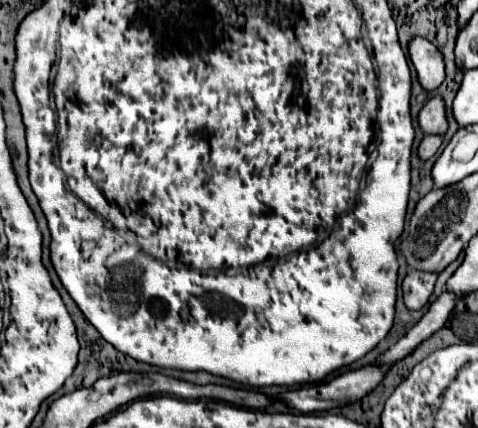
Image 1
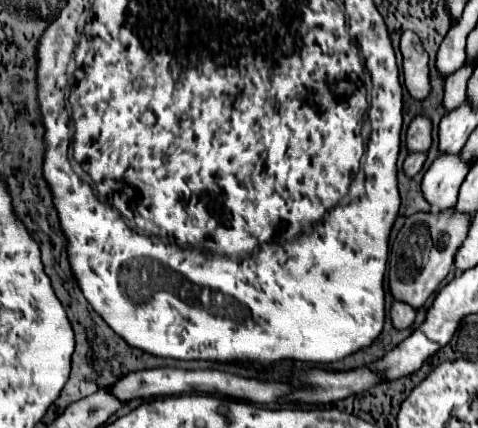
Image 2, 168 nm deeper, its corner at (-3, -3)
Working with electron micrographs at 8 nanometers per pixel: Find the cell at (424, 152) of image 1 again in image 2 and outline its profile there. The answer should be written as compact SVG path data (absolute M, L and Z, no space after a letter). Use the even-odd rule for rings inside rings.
M408 154L406 160L404 160L404 174L408 178L412 178L414 174L418 174L420 168L422 168L422 164L424 164L424 158L426 158L424 154Z

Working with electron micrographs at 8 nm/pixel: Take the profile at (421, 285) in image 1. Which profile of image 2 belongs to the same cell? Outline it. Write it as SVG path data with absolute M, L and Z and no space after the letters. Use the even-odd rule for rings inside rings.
M394 302L392 308L390 308L392 326L394 326L396 330L404 330L404 328L408 328L408 326L414 322L414 316L416 316L416 310L412 310L412 308L406 306L406 304Z

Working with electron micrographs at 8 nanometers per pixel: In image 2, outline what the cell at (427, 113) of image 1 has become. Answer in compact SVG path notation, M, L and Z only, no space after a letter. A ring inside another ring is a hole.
M416 116L406 130L406 150L408 152L426 152L432 144L432 124L424 116Z

